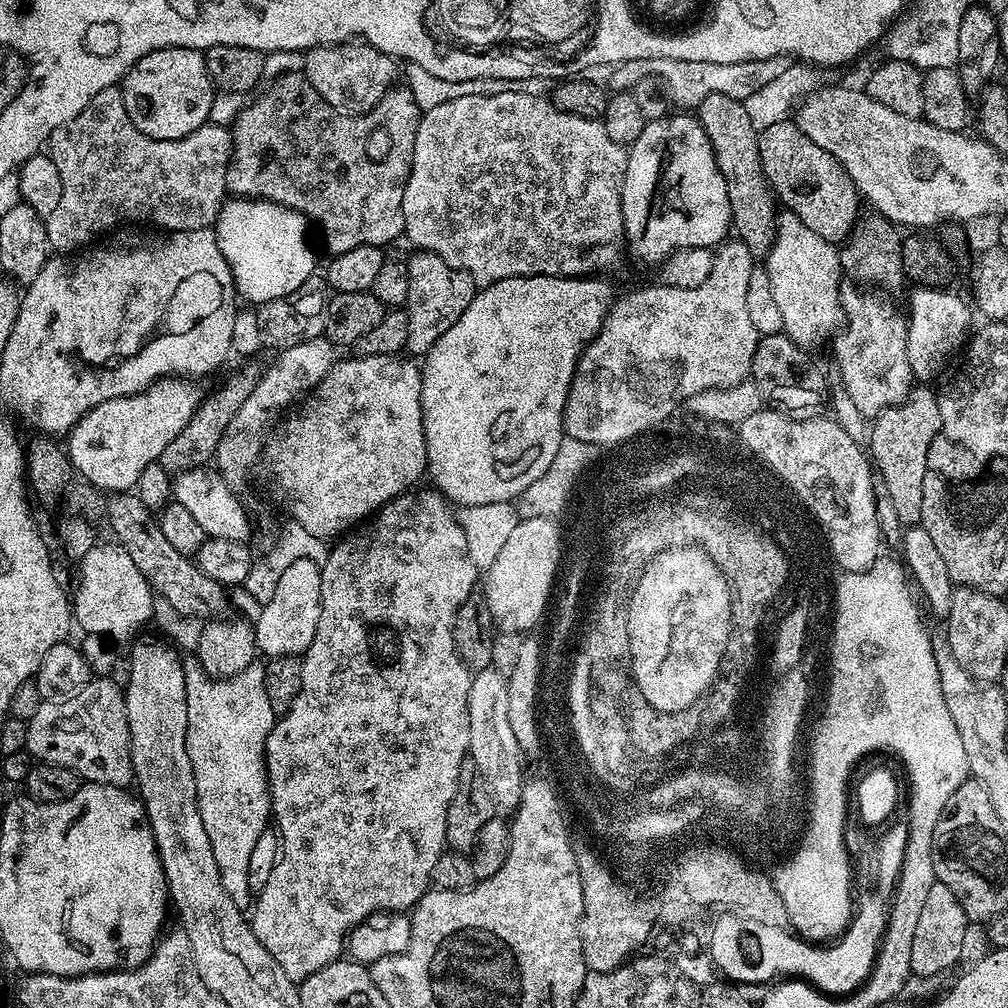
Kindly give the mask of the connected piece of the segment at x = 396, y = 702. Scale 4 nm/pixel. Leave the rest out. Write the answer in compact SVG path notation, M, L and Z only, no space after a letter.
M409 490L405 492L403 496L396 496L389 504L384 505L379 512L375 513L374 519L371 522L363 525L363 528L365 527L364 532L357 531L355 534L352 534L357 534L357 536L349 535L347 538L344 538L349 538L349 540L341 539L339 541L341 544L338 545L325 560L322 560L320 564L320 577L322 578L322 614L318 618L318 630L314 630L314 642L310 642L310 646L305 650L302 657L302 690L298 690L298 698L294 698L290 710L283 713L283 715L277 719L276 724L272 727L270 734L266 738L264 765L268 771L268 796L272 799L271 815L274 817L274 828L280 839L280 857L277 864L274 866L273 873L270 874L269 882L266 883L265 888L255 897L254 907L250 912L250 923L252 925L252 933L258 938L258 942L262 942L262 946L266 946L266 950L270 950L270 958L274 958L274 962L278 962L278 966L282 966L282 970L286 970L288 977L297 982L310 978L310 974L314 974L314 970L322 970L322 966L326 966L330 962L341 959L342 953L346 948L349 932L357 928L367 916L372 916L376 912L407 913L409 910L415 908L417 902L424 897L425 892L429 891L432 882L434 862L438 862L438 858L446 851L446 845L448 843L448 839L446 838L446 814L450 810L450 802L456 793L458 778L462 770L462 762L468 756L468 743L470 742L468 695L470 694L470 686L472 685L473 677L473 673L462 662L462 658L454 646L452 620L458 614L462 602L466 602L466 598L473 595L475 588L472 587L474 587L475 584L477 587L478 584L478 576L476 580L478 569L475 562L468 557L468 543L466 542L464 527L461 526L453 505L445 500L443 494L440 492L435 490L429 490L429 492L420 491L421 490Z

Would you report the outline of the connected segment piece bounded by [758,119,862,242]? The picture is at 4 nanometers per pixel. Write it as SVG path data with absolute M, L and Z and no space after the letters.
M791 119L776 120L773 124L768 124L765 128L763 125L759 129L758 154L762 158L762 170L769 189L787 211L798 214L798 218L802 218L802 222L806 222L806 226L810 226L814 234L822 234L822 238L833 242L847 240L848 233L862 215L862 197L850 174L846 174L846 170L833 156L826 154L822 146L814 146L814 142L810 142L810 138L806 138L806 134L802 134L800 127Z

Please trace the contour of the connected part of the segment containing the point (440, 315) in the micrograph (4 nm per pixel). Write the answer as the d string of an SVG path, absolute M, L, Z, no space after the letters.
M433 252L411 253L413 256L406 260L408 266L408 278L410 280L410 292L406 294L404 308L408 314L408 333L406 334L406 349L413 357L423 357L432 349L434 342L462 318L466 306L470 306L472 299L476 297L478 285L462 270L442 262L438 254Z

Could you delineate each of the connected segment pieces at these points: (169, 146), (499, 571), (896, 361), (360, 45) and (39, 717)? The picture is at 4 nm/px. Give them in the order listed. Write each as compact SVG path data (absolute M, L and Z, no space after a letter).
M115 87L102 90L102 94L94 94L86 110L82 110L82 114L68 125L66 134L58 131L52 135L50 155L54 166L58 166L58 174L62 174L62 199L58 201L54 214L44 221L48 247L60 254L72 254L111 233L117 226L127 225L124 224L127 220L145 220L148 223L145 225L155 226L164 232L212 228L220 208L226 203L232 133L223 124L209 122L194 130L194 134L186 140L152 140L142 134L134 122L130 122L124 93Z
M546 517L517 519L509 540L502 546L498 558L486 569L482 580L482 595L492 615L492 623L500 632L528 634L544 616L556 571L562 568L560 528L556 520Z
M852 282L840 286L844 318L830 347L836 351L839 383L866 418L875 418L882 410L907 400L914 387L906 350L908 321L888 300L879 291Z
M349 42L346 44L327 44L325 48L309 48L304 53L302 71L306 79L314 86L314 90L318 90L318 94L322 94L329 109L336 111L337 108L338 111L344 112L340 114L367 114L374 106L378 106L378 102L382 102L385 94L397 83L396 67L398 67L397 61L382 50L363 42Z
M92 678L80 692L62 700L45 700L38 706L34 718L28 721L27 752L37 761L66 766L80 775L81 781L94 784L109 784L115 788L128 788L133 783L132 743L130 726L126 718L124 689L112 678Z

